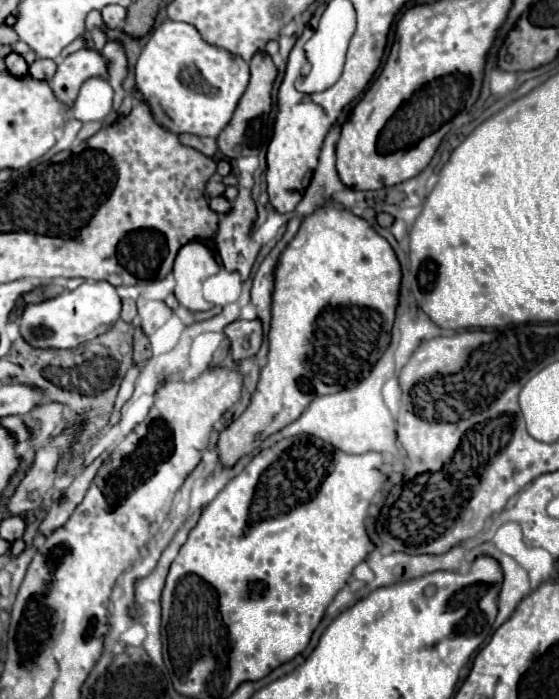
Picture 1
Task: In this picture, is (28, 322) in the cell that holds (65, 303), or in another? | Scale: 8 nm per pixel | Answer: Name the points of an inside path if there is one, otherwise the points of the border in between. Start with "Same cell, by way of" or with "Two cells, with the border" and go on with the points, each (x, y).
Same cell, by way of (46, 311)

